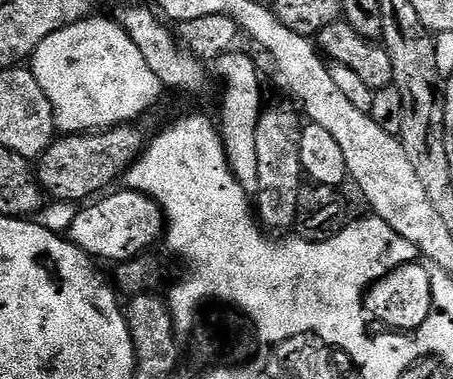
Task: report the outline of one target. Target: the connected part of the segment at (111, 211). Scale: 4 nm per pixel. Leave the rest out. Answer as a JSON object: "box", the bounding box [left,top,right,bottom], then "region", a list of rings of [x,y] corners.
{"box":[67,187,166,263],"region":[[[127,187],[121,189],[121,193],[109,192],[85,204],[78,211],[74,223],[68,228],[67,236],[72,244],[77,245],[89,257],[99,259],[101,262],[102,260],[114,261],[113,263],[135,261],[137,257],[147,254],[159,237],[161,240],[166,229],[164,212],[152,198],[135,193]]]}

